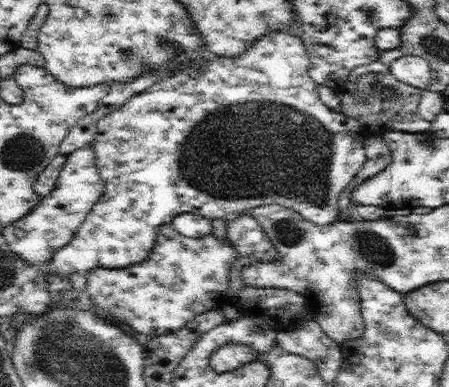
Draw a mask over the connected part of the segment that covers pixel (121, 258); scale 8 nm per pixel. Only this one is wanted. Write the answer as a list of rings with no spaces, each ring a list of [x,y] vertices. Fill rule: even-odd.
[[[280,30],[274,34],[268,34],[260,40],[256,40],[242,56],[236,58],[210,58],[208,62],[200,64],[200,66],[192,66],[184,72],[176,72],[170,78],[164,78],[160,82],[156,82],[154,86],[134,94],[128,98],[126,104],[122,104],[118,110],[106,114],[104,118],[100,118],[96,122],[96,138],[92,142],[92,152],[96,158],[96,170],[98,176],[104,184],[104,194],[100,196],[100,200],[96,200],[96,204],[92,206],[92,210],[88,212],[88,216],[84,218],[84,222],[80,224],[80,228],[76,230],[76,236],[72,236],[72,240],[64,246],[58,248],[56,256],[52,256],[52,260],[48,264],[40,264],[38,270],[48,274],[58,274],[62,278],[68,278],[68,274],[72,272],[90,272],[94,268],[128,268],[134,264],[140,264],[144,258],[150,256],[152,246],[156,242],[156,232],[162,224],[172,224],[172,220],[180,214],[196,214],[202,216],[204,220],[212,222],[212,220],[226,220],[230,216],[238,216],[238,214],[246,214],[256,206],[266,206],[266,204],[280,204],[280,206],[290,206],[292,212],[296,212],[300,218],[308,220],[310,224],[318,224],[318,226],[326,226],[332,222],[338,222],[340,210],[338,210],[338,198],[340,192],[350,184],[350,180],[354,180],[354,176],[360,172],[360,168],[366,162],[366,152],[364,152],[364,140],[366,140],[366,132],[364,126],[360,126],[358,120],[354,120],[352,116],[346,116],[342,112],[334,112],[332,108],[328,108],[318,94],[318,84],[310,78],[308,74],[310,68],[310,58],[308,52],[304,48],[302,38],[292,36],[288,30]]]

